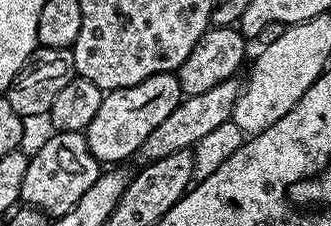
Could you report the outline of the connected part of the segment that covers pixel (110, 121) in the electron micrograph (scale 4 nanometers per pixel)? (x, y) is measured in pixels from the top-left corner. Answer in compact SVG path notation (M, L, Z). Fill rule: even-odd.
M154 73L135 86L108 92L101 107L97 107L97 115L93 115L85 130L89 151L101 163L134 158L141 143L145 143L149 131L153 131L157 123L163 122L169 116L169 111L176 109L183 98L179 78L175 73Z

